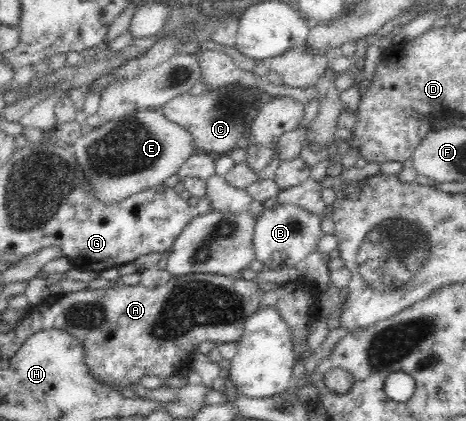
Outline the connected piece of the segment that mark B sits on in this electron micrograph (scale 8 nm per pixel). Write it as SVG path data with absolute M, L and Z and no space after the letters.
M279 204L270 209L264 209L257 218L252 230L252 247L254 259L259 260L265 268L281 269L295 267L297 262L306 258L322 238L320 229L321 215L316 215L294 204Z

